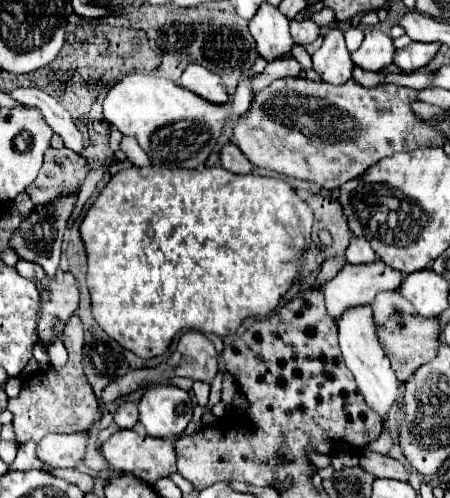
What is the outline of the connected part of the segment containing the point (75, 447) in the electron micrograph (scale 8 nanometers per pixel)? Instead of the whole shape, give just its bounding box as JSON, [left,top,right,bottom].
[36,433,86,467]

